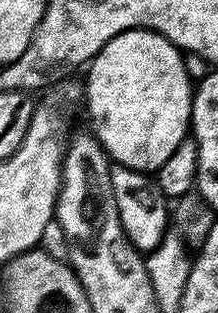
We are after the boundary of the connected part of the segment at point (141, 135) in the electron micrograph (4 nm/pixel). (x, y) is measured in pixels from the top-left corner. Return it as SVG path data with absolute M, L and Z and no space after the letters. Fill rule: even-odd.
M126 30L108 40L89 63L84 102L86 98L92 133L117 165L156 172L191 133L194 90L182 55L183 51L162 34Z

